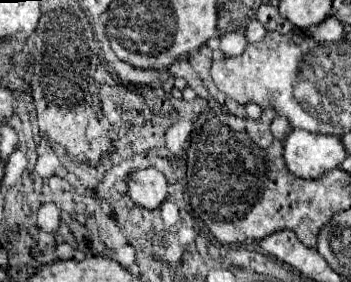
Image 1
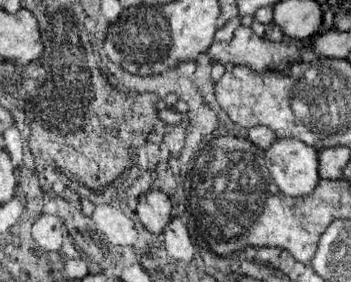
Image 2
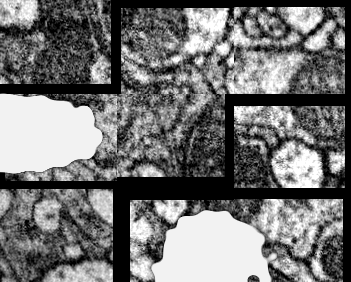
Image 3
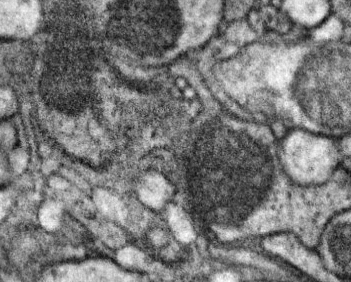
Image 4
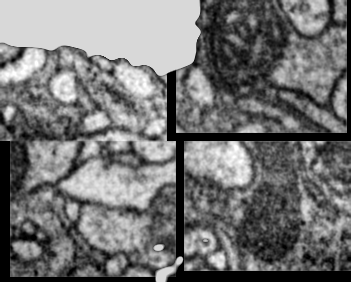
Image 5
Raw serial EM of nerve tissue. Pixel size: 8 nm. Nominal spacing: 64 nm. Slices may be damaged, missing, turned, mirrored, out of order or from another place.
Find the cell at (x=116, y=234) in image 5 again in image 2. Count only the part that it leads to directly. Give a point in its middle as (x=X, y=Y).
(x=333, y=97)

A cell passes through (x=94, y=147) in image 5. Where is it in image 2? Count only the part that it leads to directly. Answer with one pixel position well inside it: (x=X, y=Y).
(x=224, y=35)

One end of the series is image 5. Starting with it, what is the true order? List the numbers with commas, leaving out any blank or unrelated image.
5, 2, 3, 4, 1

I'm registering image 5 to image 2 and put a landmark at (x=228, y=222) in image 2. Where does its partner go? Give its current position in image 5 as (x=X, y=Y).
(x=246, y=66)

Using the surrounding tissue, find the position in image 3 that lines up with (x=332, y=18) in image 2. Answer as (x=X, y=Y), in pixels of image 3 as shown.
(x=338, y=14)

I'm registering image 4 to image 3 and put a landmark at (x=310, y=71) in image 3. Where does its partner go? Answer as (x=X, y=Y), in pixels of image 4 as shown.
(x=316, y=65)

